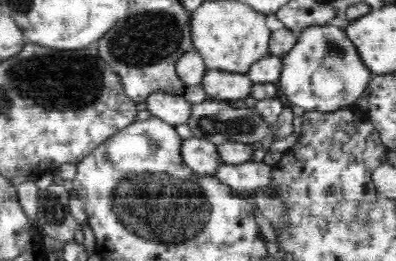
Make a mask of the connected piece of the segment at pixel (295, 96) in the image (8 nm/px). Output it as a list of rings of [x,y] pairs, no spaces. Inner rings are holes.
[[[313,25],[303,29],[298,36],[295,46],[281,56],[283,68],[276,83],[279,93],[285,103],[292,107],[302,107],[306,112],[338,112],[342,108],[356,107],[356,99],[364,93],[370,77],[374,74],[364,65],[356,46],[348,39],[343,28],[333,25]]]

